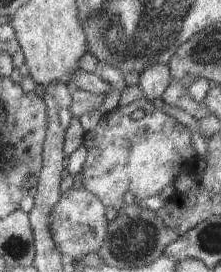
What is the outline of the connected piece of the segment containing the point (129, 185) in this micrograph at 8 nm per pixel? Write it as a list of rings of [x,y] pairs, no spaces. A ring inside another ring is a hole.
[[[141,96],[129,106],[119,106],[111,113],[105,113],[99,123],[86,132],[83,145],[87,157],[78,177],[86,191],[93,193],[103,206],[111,206],[118,211],[126,205],[126,193],[133,194],[135,203],[159,196],[187,169],[194,173],[198,157],[190,145],[191,134],[189,128],[157,110]],[[137,109],[143,111],[141,119],[131,117]]]

